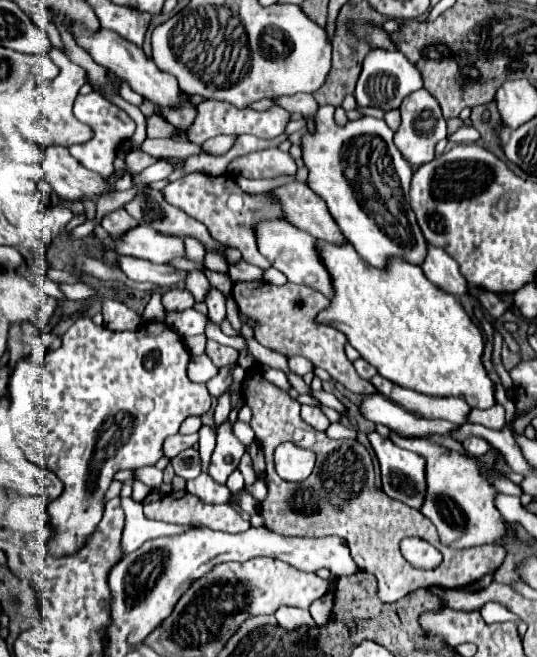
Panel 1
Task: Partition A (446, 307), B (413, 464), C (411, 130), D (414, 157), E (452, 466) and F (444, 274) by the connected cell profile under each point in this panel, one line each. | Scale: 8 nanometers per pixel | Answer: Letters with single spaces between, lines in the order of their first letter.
A
B
C D
E
F

